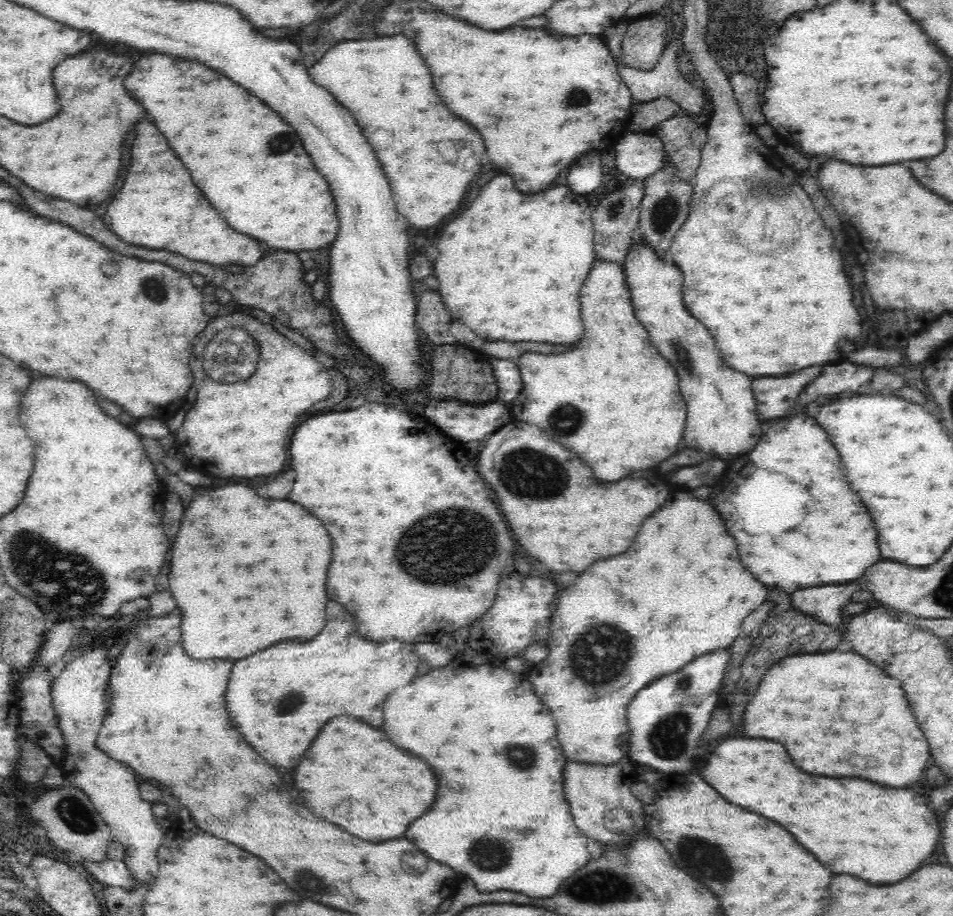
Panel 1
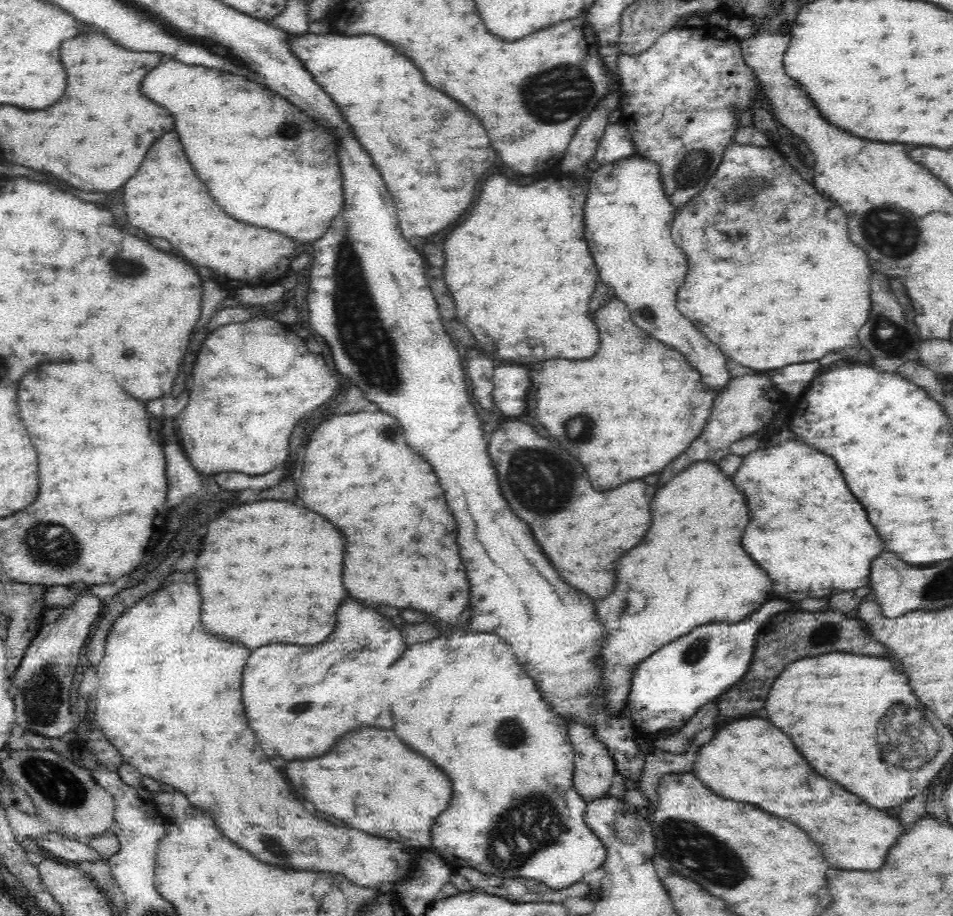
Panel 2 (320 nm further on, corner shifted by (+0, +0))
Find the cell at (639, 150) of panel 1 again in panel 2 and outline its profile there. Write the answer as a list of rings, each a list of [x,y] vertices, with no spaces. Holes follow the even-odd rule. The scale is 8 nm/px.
[[[620,122],[608,123],[592,159],[600,165],[606,165],[628,159],[634,152],[635,144],[631,139],[630,131]]]

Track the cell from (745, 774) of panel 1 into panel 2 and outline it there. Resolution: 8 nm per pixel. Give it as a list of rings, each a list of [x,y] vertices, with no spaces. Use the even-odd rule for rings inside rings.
[[[762,718],[736,720],[728,726],[724,726],[720,732],[716,732],[716,736],[714,736],[714,740],[710,740],[710,744],[704,744],[698,748],[693,772],[698,776],[698,780],[702,780],[718,796],[736,800],[736,802],[756,804],[762,810],[782,816],[782,818],[794,822],[796,826],[800,826],[802,830],[806,830],[810,840],[814,840],[816,844],[822,844],[822,854],[828,860],[828,864],[834,868],[878,870],[888,848],[894,844],[898,834],[904,832],[902,826],[898,826],[898,820],[890,818],[886,812],[882,812],[878,808],[868,808],[864,804],[864,800],[860,800],[858,796],[854,796],[854,794],[846,792],[842,786],[818,776],[810,768],[810,764],[806,764],[806,760],[802,760],[802,756],[798,754],[798,750],[792,744],[792,740],[784,732],[778,732],[778,728],[774,728],[768,720],[762,720]]]

